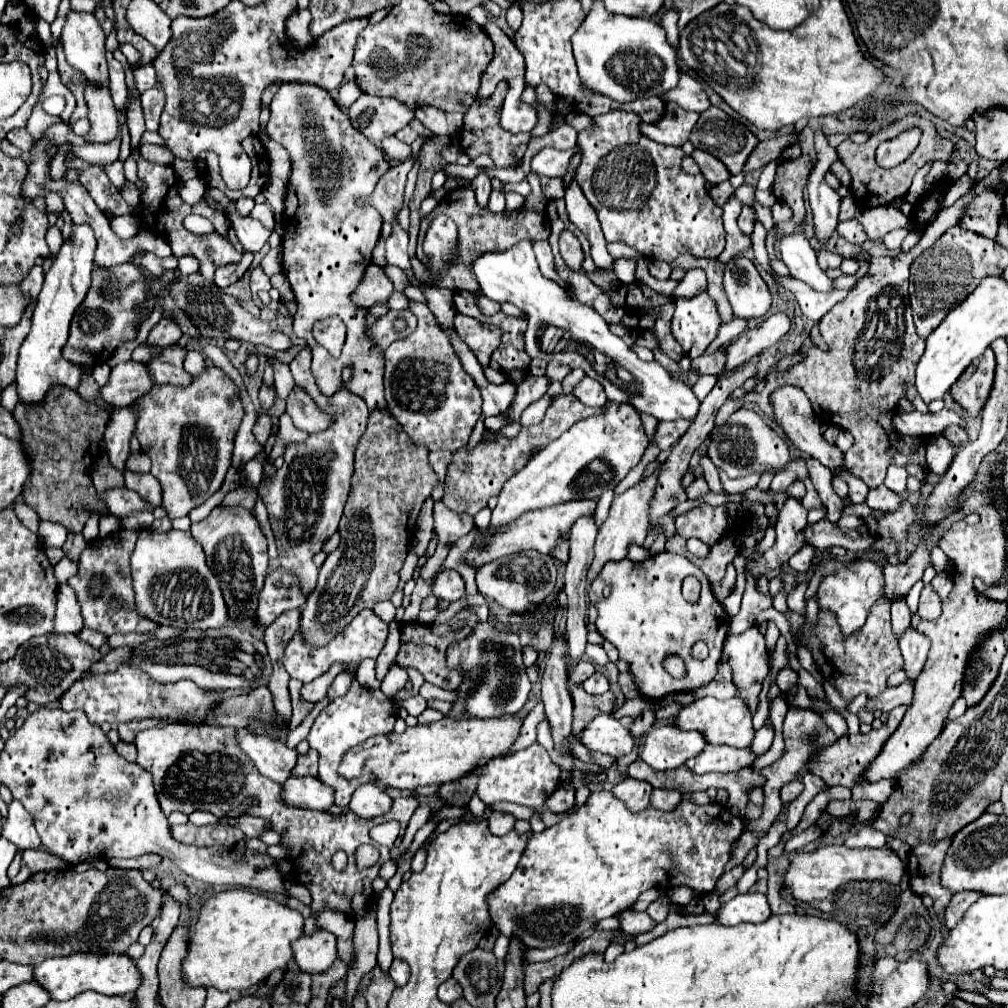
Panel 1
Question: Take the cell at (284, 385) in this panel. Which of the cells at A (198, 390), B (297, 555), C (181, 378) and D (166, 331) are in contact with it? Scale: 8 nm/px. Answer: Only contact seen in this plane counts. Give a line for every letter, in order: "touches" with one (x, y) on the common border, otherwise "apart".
A: apart
B: touches (291, 374)
C: apart
D: apart

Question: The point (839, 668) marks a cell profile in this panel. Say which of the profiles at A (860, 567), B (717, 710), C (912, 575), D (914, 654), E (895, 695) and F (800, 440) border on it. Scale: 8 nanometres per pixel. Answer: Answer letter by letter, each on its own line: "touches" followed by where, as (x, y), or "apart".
A: touches (858, 628)
B: apart
C: touches (885, 599)
D: touches (900, 653)
E: touches (879, 693)
F: apart

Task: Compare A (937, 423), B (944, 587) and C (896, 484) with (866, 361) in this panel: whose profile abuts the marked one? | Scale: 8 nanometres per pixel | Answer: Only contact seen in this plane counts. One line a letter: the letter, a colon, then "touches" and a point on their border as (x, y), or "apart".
A: touches (898, 431)
B: apart
C: touches (887, 469)

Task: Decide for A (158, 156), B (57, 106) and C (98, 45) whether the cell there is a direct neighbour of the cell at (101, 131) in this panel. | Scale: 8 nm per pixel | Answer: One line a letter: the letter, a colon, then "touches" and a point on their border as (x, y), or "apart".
A: apart
B: apart
C: touches (97, 83)

